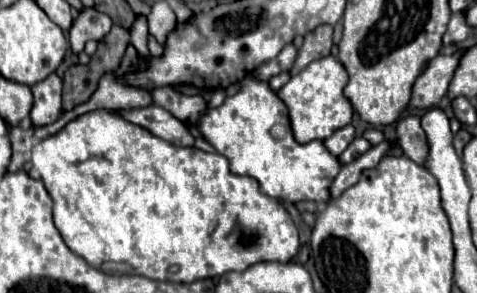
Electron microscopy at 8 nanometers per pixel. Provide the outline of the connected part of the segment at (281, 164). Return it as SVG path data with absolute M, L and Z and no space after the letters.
M245 77L241 83L241 91L235 93L233 97L227 97L223 105L217 109L205 109L199 117L199 129L203 137L221 153L229 159L229 169L235 175L247 175L259 181L259 187L265 195L297 203L297 201L329 201L329 185L339 173L341 165L337 157L333 157L321 141L311 141L311 143L297 143L293 139L293 133L289 129L289 115L287 107L283 101L269 89L267 83L257 81L253 77Z

